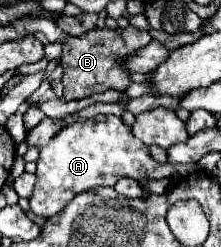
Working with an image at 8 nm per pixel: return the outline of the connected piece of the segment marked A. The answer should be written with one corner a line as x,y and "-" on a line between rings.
96,115
94,119
78,119
76,123
64,127
60,133
56,133
50,143
40,151
38,159
38,171
36,171
36,187
30,197
30,209
36,215
42,217
52,217
60,213
78,193
94,189
94,187
114,187
120,177
132,177
136,181
146,181
146,179
170,178
174,174
187,177
197,170
196,163
158,163
152,159
150,151
134,141
134,135
130,133
130,127
116,115

